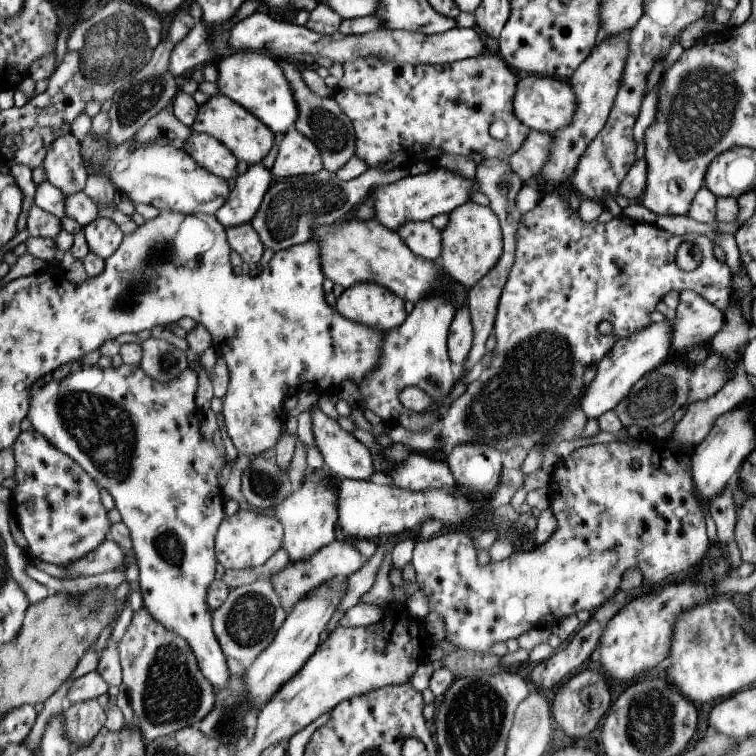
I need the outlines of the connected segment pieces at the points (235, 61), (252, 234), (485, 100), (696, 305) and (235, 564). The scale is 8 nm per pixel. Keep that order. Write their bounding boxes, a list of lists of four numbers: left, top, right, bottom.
[[215,51,298,134],[226,223,266,264],[332,53,530,172],[670,290,724,356],[215,509,284,569]]

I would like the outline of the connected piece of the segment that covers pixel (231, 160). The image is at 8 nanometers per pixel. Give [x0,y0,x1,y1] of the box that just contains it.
[183,132,238,180]

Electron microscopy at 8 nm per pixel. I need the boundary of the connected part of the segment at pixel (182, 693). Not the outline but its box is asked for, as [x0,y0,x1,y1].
[118,608,215,743]

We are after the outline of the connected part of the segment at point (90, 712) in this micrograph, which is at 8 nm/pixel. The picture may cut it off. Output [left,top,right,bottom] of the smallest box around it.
[62,699,106,749]

